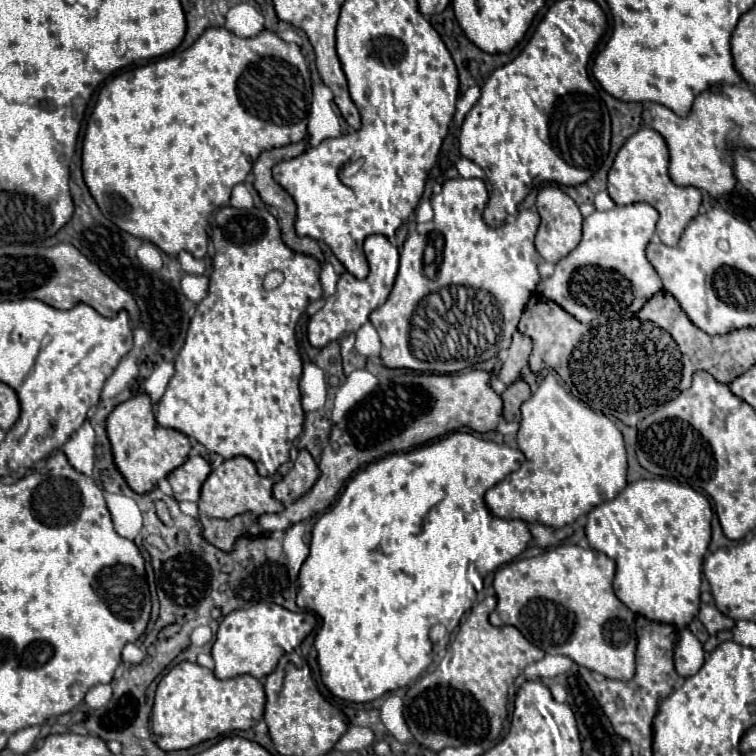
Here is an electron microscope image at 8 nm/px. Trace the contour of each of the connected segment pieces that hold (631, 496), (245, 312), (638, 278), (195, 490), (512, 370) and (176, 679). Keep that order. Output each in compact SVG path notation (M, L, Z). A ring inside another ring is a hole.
M639 479L639 481L633 481L629 483L615 499L611 501L605 501L601 505L597 505L591 513L587 513L587 525L585 525L585 535L587 535L587 541L589 541L589 547L595 549L595 551L601 551L605 555L609 555L611 559L615 559L615 581L613 581L613 589L615 589L615 595L633 611L633 613L639 613L651 621L661 621L661 623L671 623L679 629L687 627L689 621L697 615L699 611L699 587L701 587L701 567L703 567L703 555L709 547L709 541L711 541L711 505L707 501L705 495L701 495L699 491L691 489L691 487L683 487L683 485L677 485L677 483L671 483L671 481L665 481L665 479Z
M221 207L213 221L211 239L215 245L215 257L209 293L197 305L185 345L175 359L175 375L157 403L155 419L161 427L197 439L209 453L217 453L223 459L237 455L249 457L257 471L267 477L273 475L281 463L289 461L289 449L295 437L303 431L305 413L299 401L303 363L295 343L295 325L307 309L309 299L317 301L323 295L319 283L321 267L317 259L297 253L281 241L279 223L267 209ZM273 269L281 271L285 281L275 291L265 291L263 277Z
M631 203L623 207L613 207L609 211L595 211L583 219L581 243L555 265L555 273L549 279L539 281L537 291L547 299L555 301L567 313L571 313L581 323L591 323L597 317L625 319L625 313L637 313L657 291L663 289L659 275L645 257L645 247L655 231L659 213L649 203Z
M195 455L189 457L181 467L169 473L169 483L173 487L173 495L177 501L197 501L201 495L201 485L211 473L209 461Z
M515 331L513 333L513 339L511 339L511 347L507 351L509 355L503 361L501 371L497 373L497 377L505 385L511 385L511 383L515 383L519 379L519 373L527 365L527 359L531 355L531 349L533 349L533 341L527 335L521 335L519 331Z
M183 661L175 665L157 685L155 705L151 711L151 729L163 751L187 749L231 731L251 729L257 721L261 721L263 709L265 691L259 679L239 675L221 681L213 675L213 671L197 663Z

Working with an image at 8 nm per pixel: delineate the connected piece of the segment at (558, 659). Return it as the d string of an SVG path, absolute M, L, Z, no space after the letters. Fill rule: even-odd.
M545 655L539 663L535 663L537 675L539 675L541 679L543 679L543 677L561 675L561 673L565 673L571 665L573 665L573 661L571 661L569 657L563 657L563 655Z

